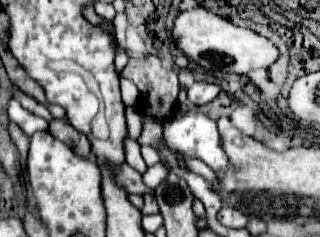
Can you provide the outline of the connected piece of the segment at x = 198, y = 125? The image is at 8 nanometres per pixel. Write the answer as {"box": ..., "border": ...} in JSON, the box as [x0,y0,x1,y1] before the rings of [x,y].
{"box":[164,112,230,174],"border":[[[186,112],[178,120],[164,126],[164,138],[172,152],[198,158],[216,174],[230,170],[230,158],[220,144],[216,122],[202,112]]]}

